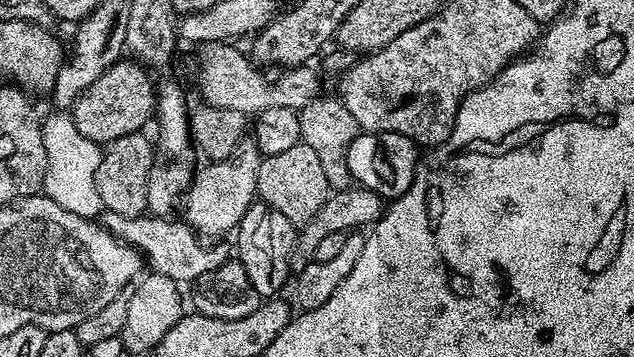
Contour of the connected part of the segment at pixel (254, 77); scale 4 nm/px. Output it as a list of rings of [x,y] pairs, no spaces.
[[[229,43],[225,48],[216,48],[216,52],[208,52],[208,62],[207,67],[198,68],[198,76],[200,76],[200,100],[210,107],[222,107],[241,114],[248,112],[255,114],[271,107],[299,110],[317,99],[322,92],[321,69],[312,68],[311,63],[297,64],[294,68],[281,71],[279,73],[281,76],[277,80],[267,80],[260,72],[248,72],[249,57],[243,51],[229,51]]]

